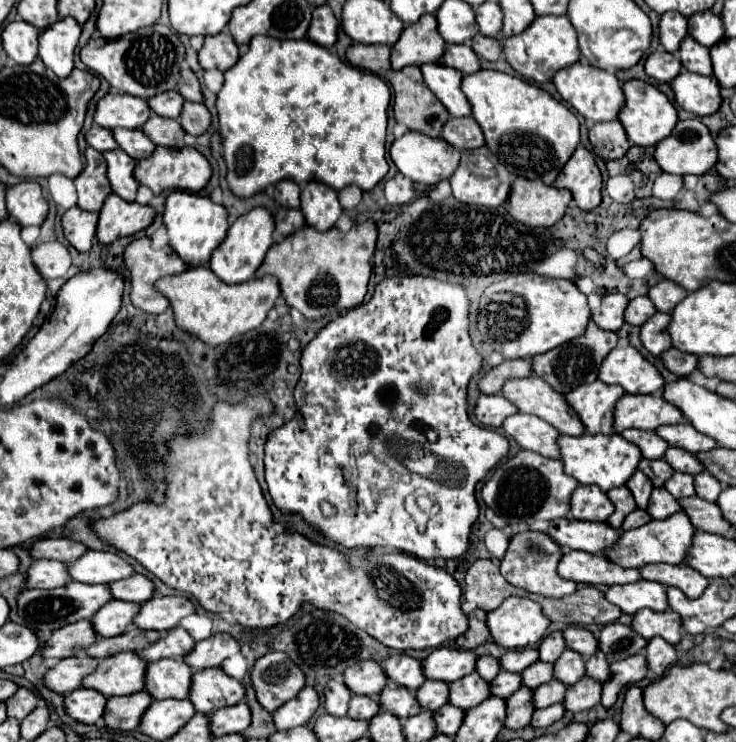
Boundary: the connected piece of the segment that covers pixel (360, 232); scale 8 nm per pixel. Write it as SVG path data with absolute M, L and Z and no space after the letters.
M370 219L354 223L348 233L340 233L336 229L320 233L306 225L304 229L288 235L282 243L270 247L264 263L256 271L256 277L278 277L286 307L298 309L308 319L326 317L336 309L352 309L358 307L366 295L376 237L376 225Z

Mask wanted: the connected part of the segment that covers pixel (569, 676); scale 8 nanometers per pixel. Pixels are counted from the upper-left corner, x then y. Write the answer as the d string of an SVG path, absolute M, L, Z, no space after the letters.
M566 649L554 663L554 677L566 685L574 685L584 677L584 659L572 649Z

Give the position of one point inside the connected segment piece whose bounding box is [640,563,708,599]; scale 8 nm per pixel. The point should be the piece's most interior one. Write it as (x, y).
(682, 576)

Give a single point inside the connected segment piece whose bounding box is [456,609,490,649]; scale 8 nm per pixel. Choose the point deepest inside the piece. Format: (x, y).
(478, 633)

